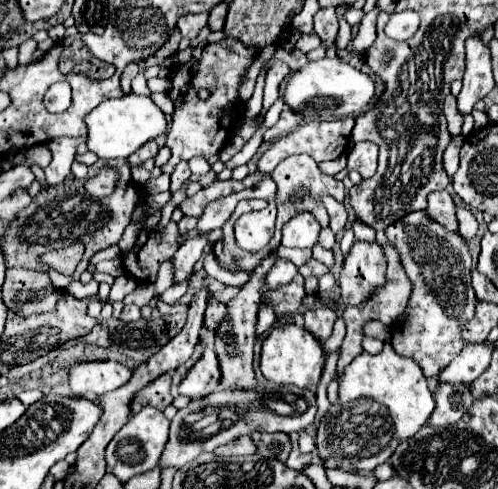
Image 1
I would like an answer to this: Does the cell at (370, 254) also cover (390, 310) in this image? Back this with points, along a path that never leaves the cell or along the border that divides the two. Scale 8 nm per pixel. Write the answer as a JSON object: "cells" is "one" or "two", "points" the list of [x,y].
{"cells":"two","points":[[346,306],[361,305],[377,287],[385,284],[386,257],[382,247],[376,242]]}

